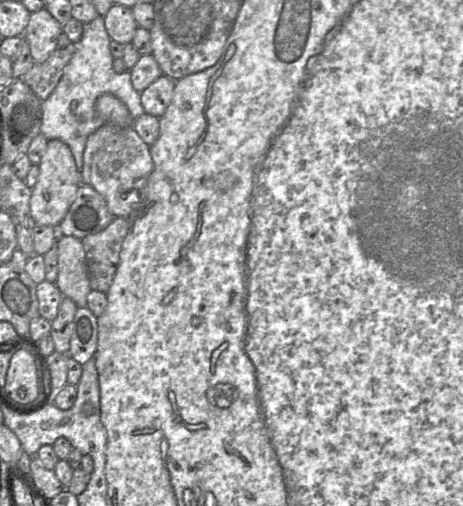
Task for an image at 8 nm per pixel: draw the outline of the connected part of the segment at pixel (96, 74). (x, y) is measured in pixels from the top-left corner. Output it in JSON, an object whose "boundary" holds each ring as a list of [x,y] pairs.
{"boundary":[[[97,16],[89,23],[84,23],[82,38],[75,44],[75,52],[63,70],[63,74],[52,93],[42,101],[42,123],[40,133],[47,139],[57,139],[68,145],[70,148],[76,168],[80,173],[83,167],[83,152],[88,137],[98,128],[105,124],[95,112],[95,102],[99,96],[110,93],[119,98],[128,108],[134,119],[145,113],[140,99],[140,93],[137,92],[131,83],[130,71],[123,74],[116,73],[112,68],[112,57],[109,50],[111,39],[104,26],[103,16]]]}

